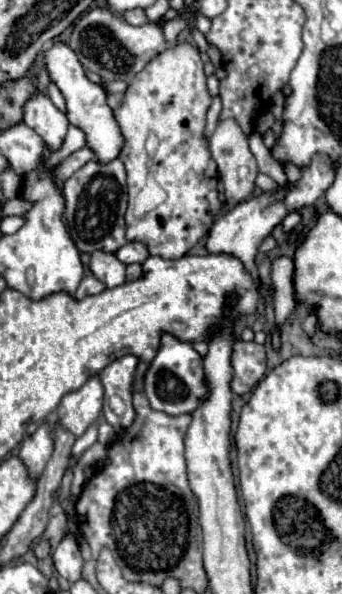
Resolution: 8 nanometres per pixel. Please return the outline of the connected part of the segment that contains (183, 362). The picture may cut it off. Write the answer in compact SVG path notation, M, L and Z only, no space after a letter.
M161 333L161 347L157 349L157 355L145 373L143 391L155 411L163 411L167 415L183 415L195 411L199 401L207 395L203 357L191 347L191 343L179 341L169 333Z

